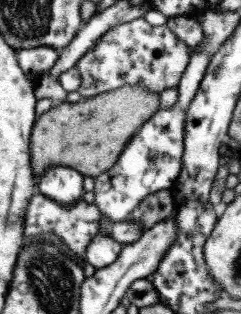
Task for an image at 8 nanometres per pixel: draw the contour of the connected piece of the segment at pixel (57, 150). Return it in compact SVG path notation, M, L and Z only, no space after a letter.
M142 85L120 88L86 98L76 104L64 102L37 116L31 130L31 165L36 180L54 165L74 168L83 176L96 178L113 168L129 140L138 129L159 111L159 94Z

